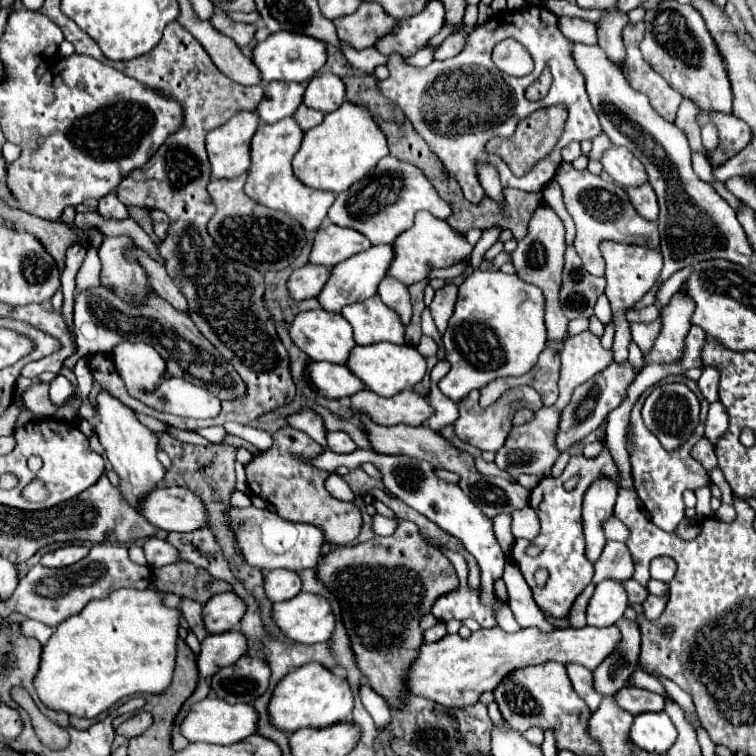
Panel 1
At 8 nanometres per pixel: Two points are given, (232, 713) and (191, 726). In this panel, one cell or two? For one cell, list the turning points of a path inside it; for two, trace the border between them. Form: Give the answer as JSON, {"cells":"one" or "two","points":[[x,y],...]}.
{"cells":"one","points":[[213,722]]}

